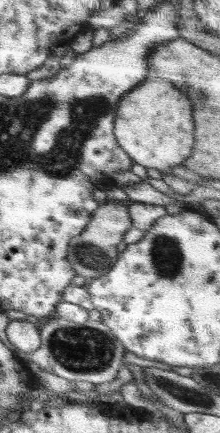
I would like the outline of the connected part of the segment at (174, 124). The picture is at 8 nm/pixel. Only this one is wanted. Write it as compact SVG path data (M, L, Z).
M156 73L150 74L145 82L123 94L117 104L114 120L116 142L134 163L147 169L167 173L169 169L179 166L193 153L194 134L187 96Z

